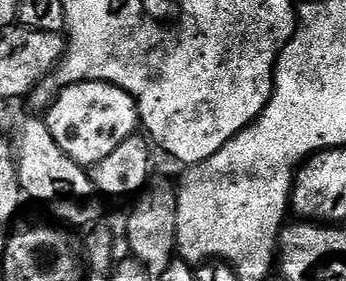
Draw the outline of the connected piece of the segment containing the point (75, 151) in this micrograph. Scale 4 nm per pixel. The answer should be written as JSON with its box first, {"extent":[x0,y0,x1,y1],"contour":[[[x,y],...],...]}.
{"extent":[43,81,139,167],"contour":[[[84,81],[78,85],[64,86],[53,98],[53,104],[43,120],[62,151],[75,159],[75,163],[86,167],[107,159],[119,143],[134,136],[139,129],[137,102],[130,93],[106,81]]]}

